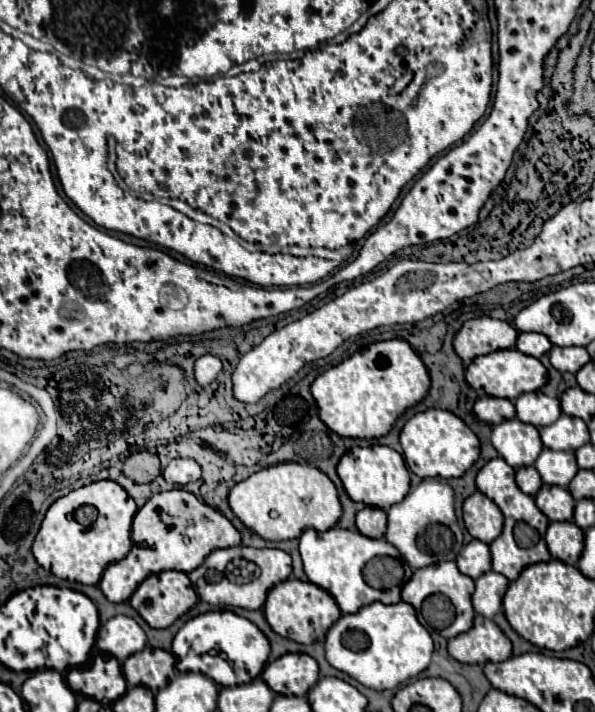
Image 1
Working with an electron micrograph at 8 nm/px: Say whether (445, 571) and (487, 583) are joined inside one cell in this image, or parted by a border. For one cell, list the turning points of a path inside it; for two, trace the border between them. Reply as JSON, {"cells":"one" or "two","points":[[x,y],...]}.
{"cells":"two","points":[[475,581],[475,592],[471,597],[475,614]]}

